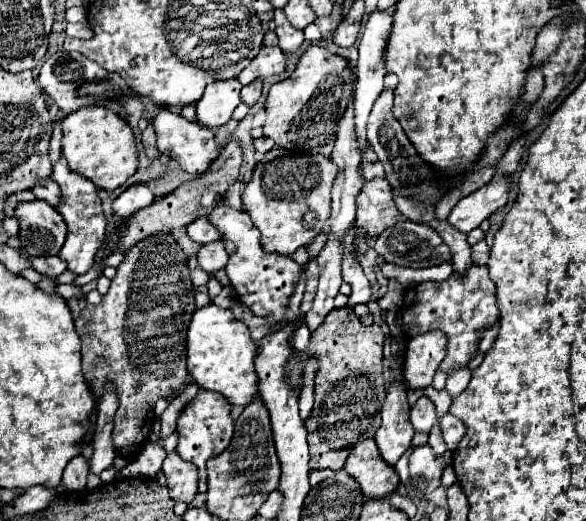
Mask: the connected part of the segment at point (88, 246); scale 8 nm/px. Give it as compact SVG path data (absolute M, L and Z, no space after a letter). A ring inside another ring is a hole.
M60 158L52 166L52 170L54 170L52 178L60 184L60 188L64 192L58 210L64 216L66 224L68 224L68 236L66 236L66 242L64 242L64 246L62 246L58 256L68 264L70 272L84 274L94 266L96 250L100 248L100 244L104 240L104 234L106 234L106 218L104 218L104 212L102 212L102 202L100 202L100 198L96 194L96 186L90 180L82 178L80 174L72 172L64 158Z

